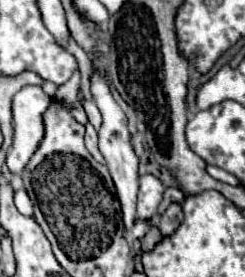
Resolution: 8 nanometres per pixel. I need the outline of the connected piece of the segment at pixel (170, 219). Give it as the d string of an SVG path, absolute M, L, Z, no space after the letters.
M173 203L163 215L161 215L161 223L159 223L159 231L163 235L171 235L177 227L179 227L179 221L183 219L181 215L181 205L179 203Z

